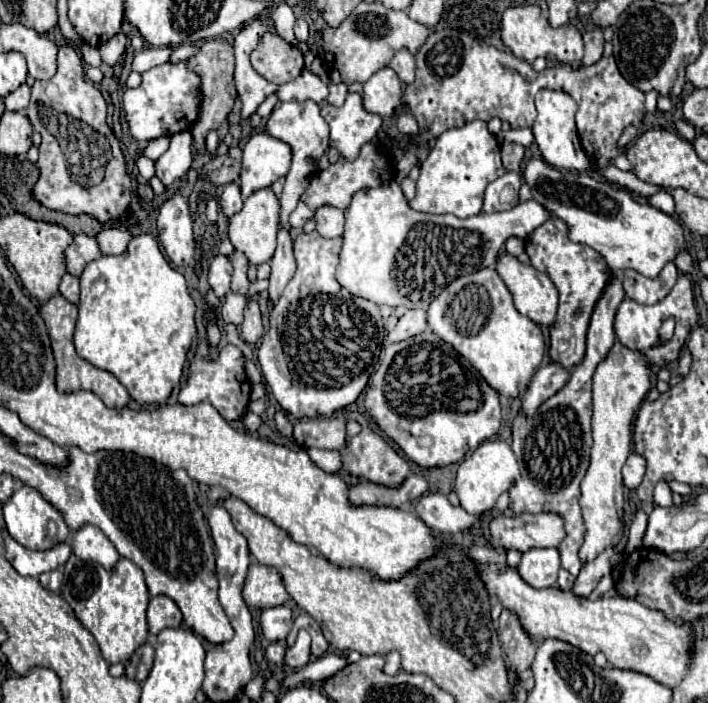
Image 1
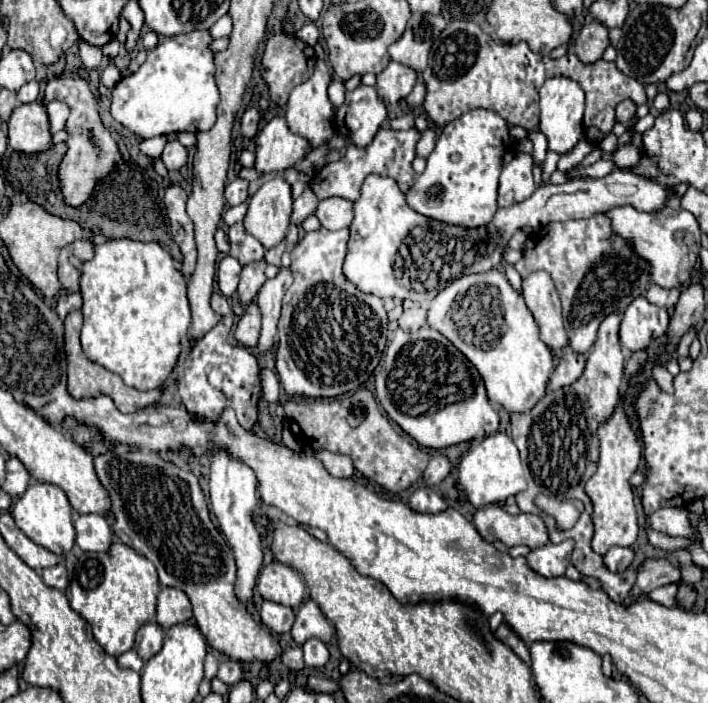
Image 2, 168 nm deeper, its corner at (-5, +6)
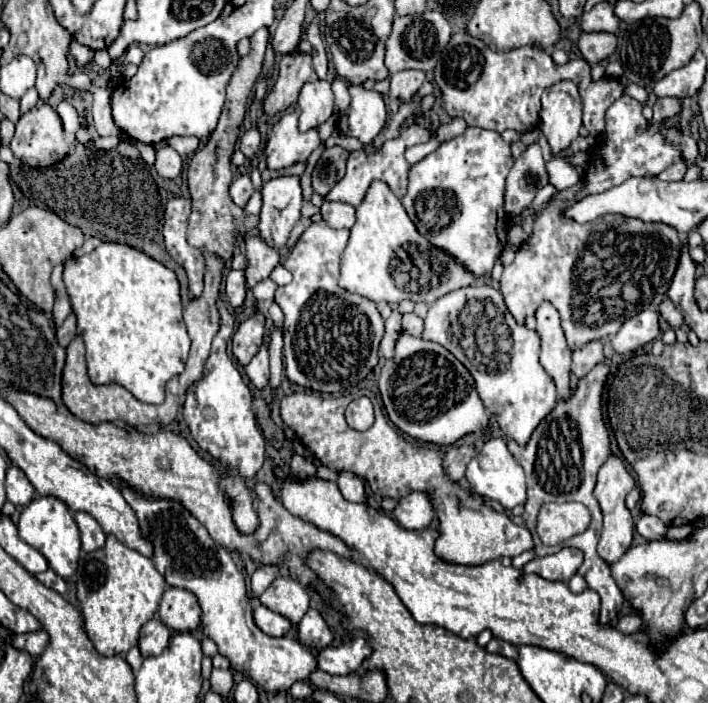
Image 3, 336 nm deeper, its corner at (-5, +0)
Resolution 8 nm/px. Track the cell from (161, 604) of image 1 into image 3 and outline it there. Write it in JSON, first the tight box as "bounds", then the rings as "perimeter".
{"bounds":[159,587,201,631],"perimeter":[[[167,587],[159,603],[159,617],[173,631],[193,631],[201,623],[201,607],[191,591]]]}

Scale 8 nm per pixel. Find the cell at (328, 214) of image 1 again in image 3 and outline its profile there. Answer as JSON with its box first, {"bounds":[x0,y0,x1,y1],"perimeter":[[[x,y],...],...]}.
{"bounds":[321,201,355,229],"perimeter":[[[323,201],[321,215],[333,229],[351,229],[355,223],[355,207],[349,203]]]}

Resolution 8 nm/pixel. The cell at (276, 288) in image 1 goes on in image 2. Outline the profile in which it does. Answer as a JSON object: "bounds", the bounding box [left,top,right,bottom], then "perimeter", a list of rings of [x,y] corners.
{"bounds":[257,267,293,353],"perimeter":[[[281,267],[279,273],[273,279],[269,279],[257,295],[257,305],[263,313],[263,327],[261,327],[261,337],[257,345],[261,353],[265,353],[273,345],[273,337],[277,335],[277,319],[281,313],[281,301],[291,281],[293,281],[291,267]]]}

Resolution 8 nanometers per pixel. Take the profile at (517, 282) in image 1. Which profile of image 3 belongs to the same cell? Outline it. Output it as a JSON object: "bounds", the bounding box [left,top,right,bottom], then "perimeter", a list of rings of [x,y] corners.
{"bounds":[537,303,571,399],"perimeter":[[[543,303],[537,311],[537,333],[541,337],[541,365],[553,379],[559,399],[571,397],[571,349],[567,347],[559,313],[551,303]]]}

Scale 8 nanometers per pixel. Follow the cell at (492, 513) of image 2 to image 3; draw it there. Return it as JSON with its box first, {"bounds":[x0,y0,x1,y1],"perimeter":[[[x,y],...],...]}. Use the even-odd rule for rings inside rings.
{"bounds":[281,389,533,563],"perimeter":[[[310,389],[299,393],[295,391],[281,399],[281,419],[301,437],[303,445],[311,449],[321,463],[337,473],[351,471],[353,475],[363,477],[375,495],[400,499],[410,491],[427,493],[439,521],[435,555],[447,559],[447,563],[487,563],[487,559],[515,557],[533,549],[531,533],[525,527],[515,525],[505,513],[497,513],[487,507],[479,495],[471,493],[469,487],[447,479],[447,473],[443,471],[443,449],[427,445],[417,447],[393,431],[383,415],[383,405],[369,389],[359,389],[357,395],[343,397],[342,394],[319,394]],[[359,395],[367,395],[375,405],[375,427],[367,431],[355,431],[345,421],[345,405]]]}

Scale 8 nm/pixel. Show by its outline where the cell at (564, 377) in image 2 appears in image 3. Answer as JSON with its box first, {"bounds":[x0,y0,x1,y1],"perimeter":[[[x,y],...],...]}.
{"bounds":[571,341,605,377],"perimeter":[[[591,341],[585,347],[573,351],[573,365],[571,371],[577,377],[585,377],[595,365],[603,363],[605,355],[603,355],[603,343],[601,341]]]}

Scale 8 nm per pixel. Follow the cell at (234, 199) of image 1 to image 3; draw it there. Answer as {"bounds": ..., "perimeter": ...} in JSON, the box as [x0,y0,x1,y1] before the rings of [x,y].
{"bounds":[231,175,255,207],"perimeter":[[[241,175],[237,181],[231,183],[231,197],[233,197],[235,205],[239,205],[239,207],[245,207],[247,205],[247,201],[249,201],[249,197],[251,197],[253,191],[255,189],[251,185],[249,175]]]}

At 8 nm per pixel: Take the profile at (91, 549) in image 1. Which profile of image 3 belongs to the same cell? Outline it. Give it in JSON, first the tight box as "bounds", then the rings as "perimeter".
{"bounds":[75,511,105,551],"perimeter":[[[77,511],[75,513],[75,521],[77,521],[77,527],[81,531],[81,543],[83,543],[83,551],[95,551],[95,549],[101,549],[105,545],[105,533],[103,529],[99,527],[99,523],[83,513],[83,511]]]}

